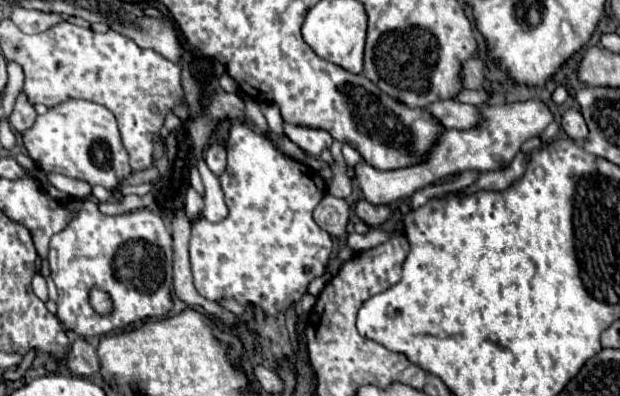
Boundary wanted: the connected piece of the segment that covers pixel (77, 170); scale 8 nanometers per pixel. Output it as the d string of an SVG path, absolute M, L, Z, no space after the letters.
M68 99L48 109L48 113L38 115L34 125L22 133L22 143L38 169L102 185L108 191L132 173L116 117L104 105L86 99Z

